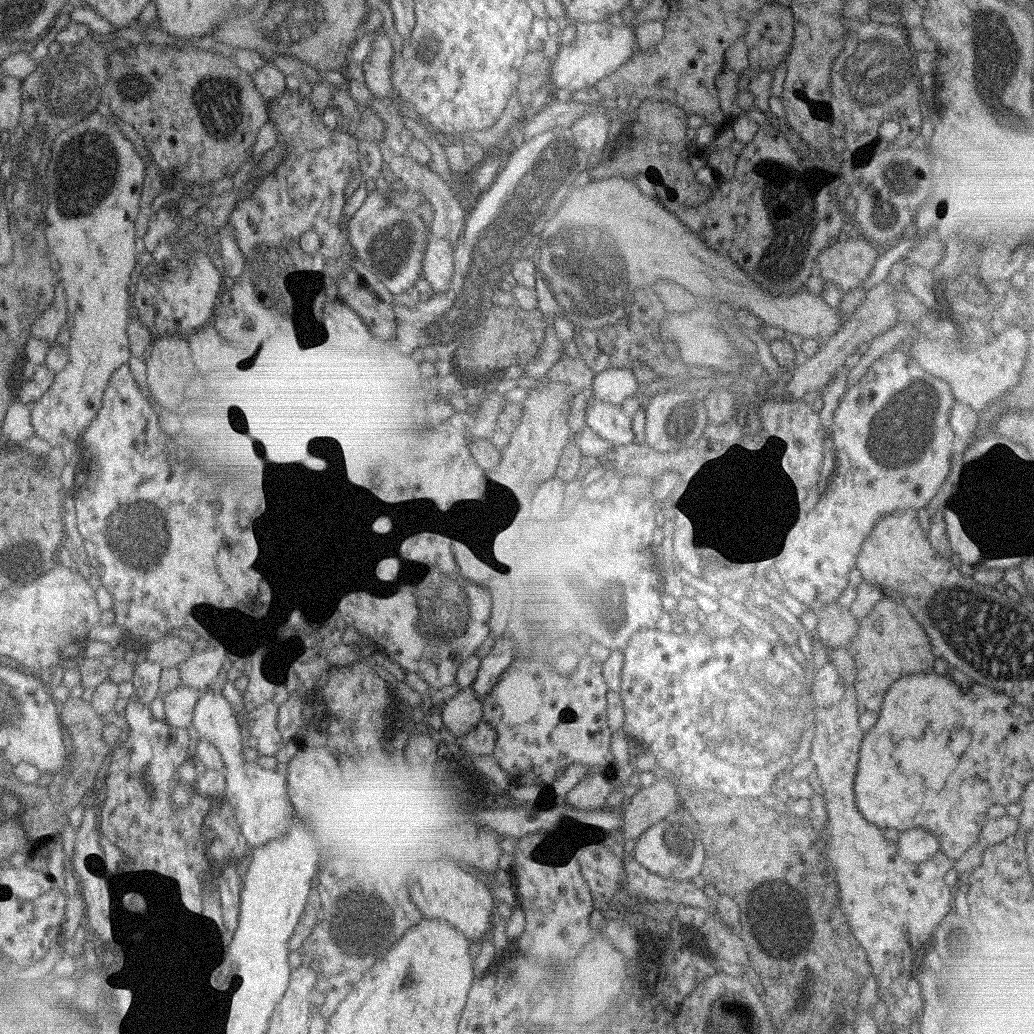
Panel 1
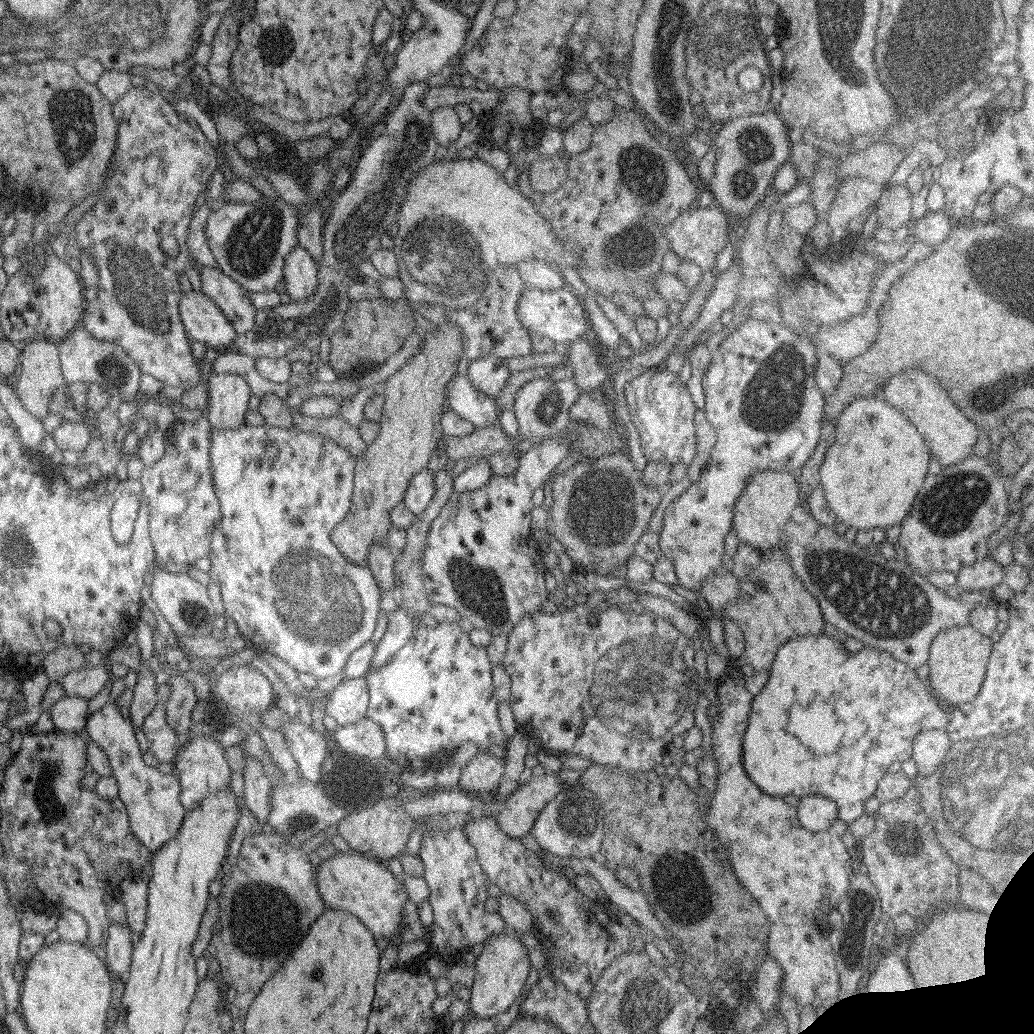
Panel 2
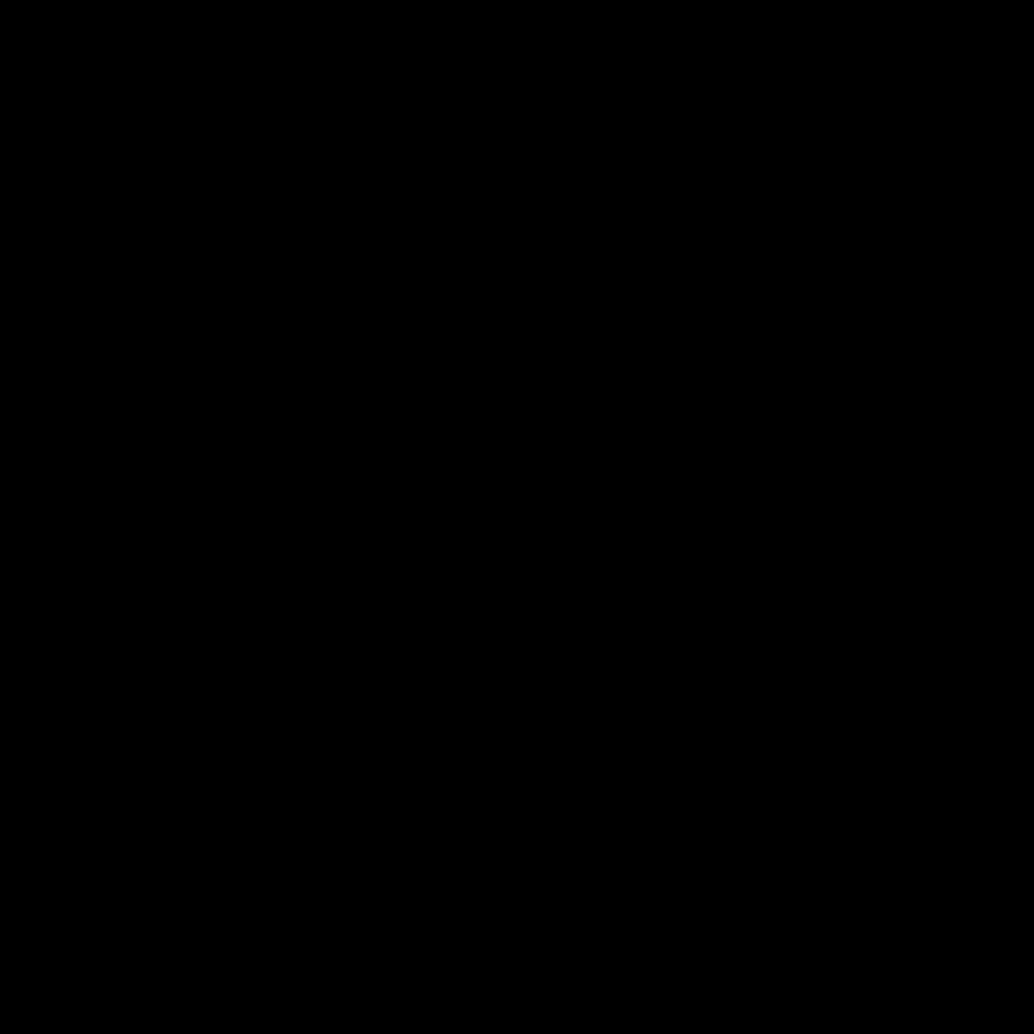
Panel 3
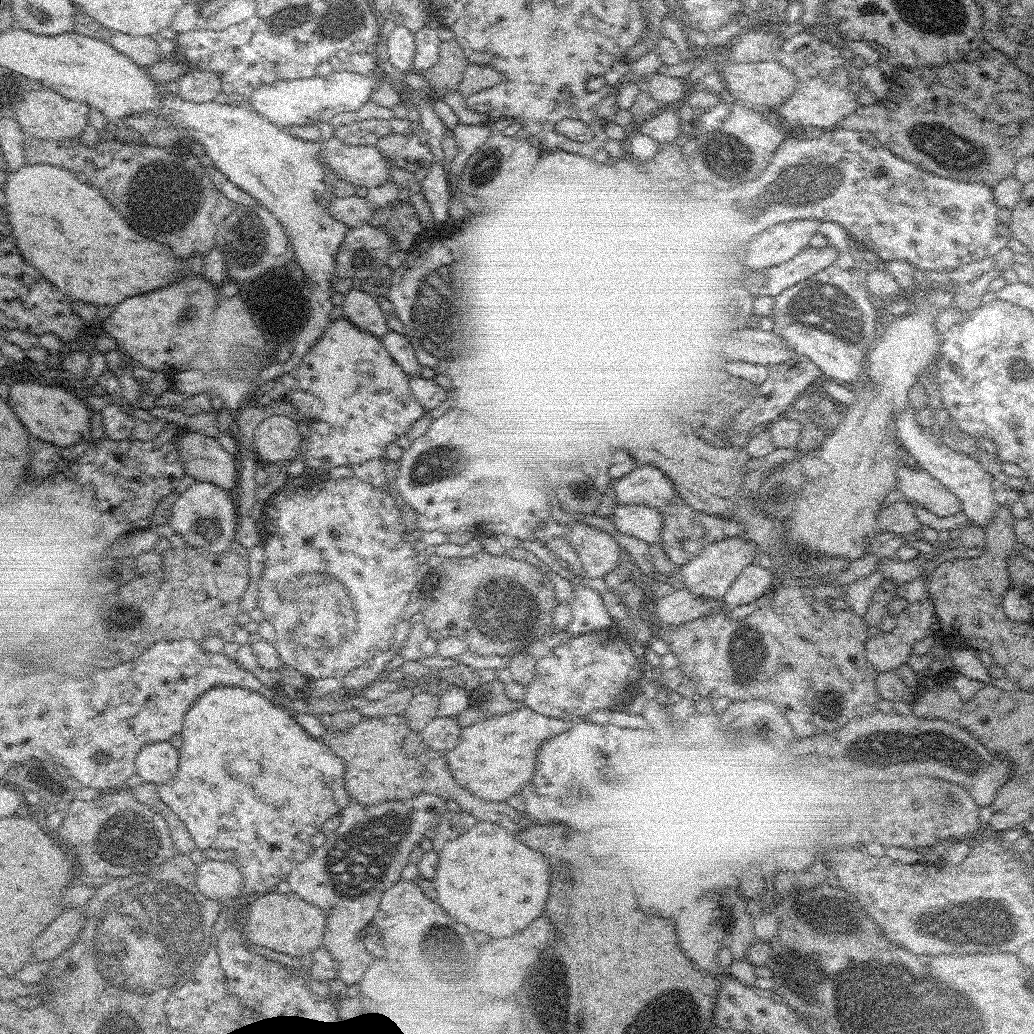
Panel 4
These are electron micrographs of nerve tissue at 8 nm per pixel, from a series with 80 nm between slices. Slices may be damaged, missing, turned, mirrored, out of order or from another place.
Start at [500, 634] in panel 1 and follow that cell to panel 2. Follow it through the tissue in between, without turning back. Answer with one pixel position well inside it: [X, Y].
[382, 560]

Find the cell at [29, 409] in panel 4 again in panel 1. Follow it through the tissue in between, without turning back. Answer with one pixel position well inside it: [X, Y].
[599, 977]

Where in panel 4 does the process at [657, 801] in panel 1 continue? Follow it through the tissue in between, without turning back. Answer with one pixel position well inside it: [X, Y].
[204, 460]

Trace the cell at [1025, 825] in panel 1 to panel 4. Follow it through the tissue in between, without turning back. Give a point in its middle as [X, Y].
[218, 881]

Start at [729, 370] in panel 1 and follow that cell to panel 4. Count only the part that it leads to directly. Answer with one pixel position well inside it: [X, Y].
[708, 575]

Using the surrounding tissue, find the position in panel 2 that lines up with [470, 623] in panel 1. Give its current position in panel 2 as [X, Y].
[354, 615]

